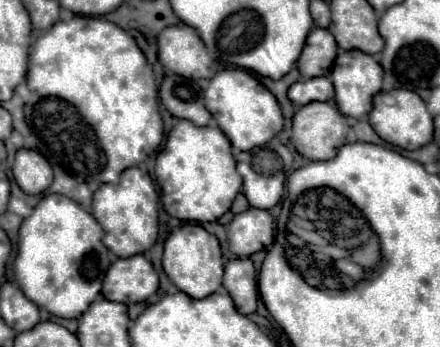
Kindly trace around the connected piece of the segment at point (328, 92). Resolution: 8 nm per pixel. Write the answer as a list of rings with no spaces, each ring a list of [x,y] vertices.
[[[326,77],[296,81],[288,89],[288,99],[298,107],[308,105],[312,101],[332,101],[334,99],[334,87]]]

